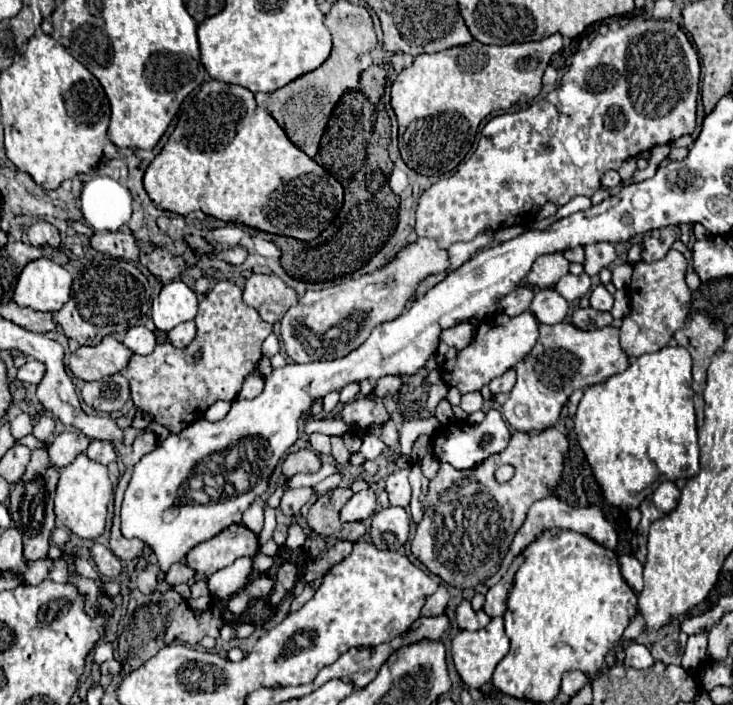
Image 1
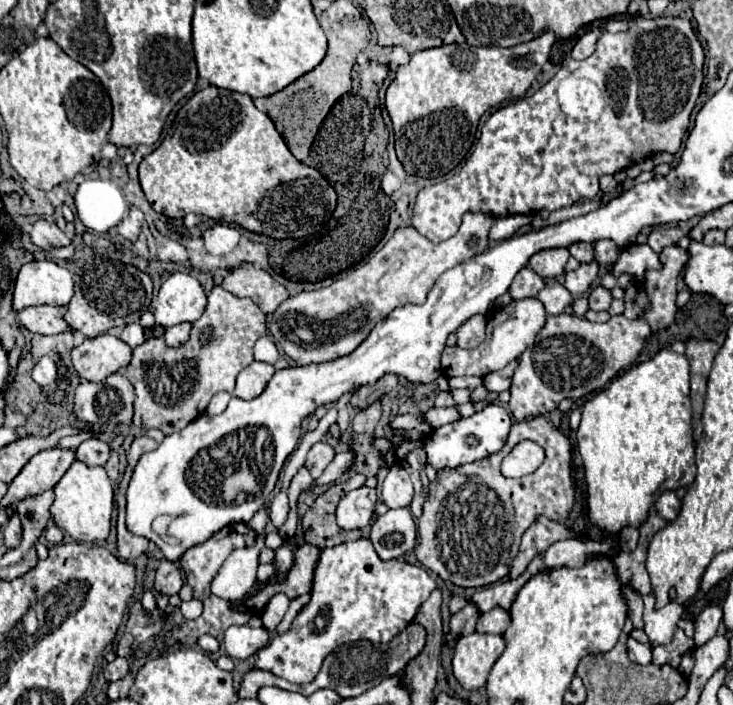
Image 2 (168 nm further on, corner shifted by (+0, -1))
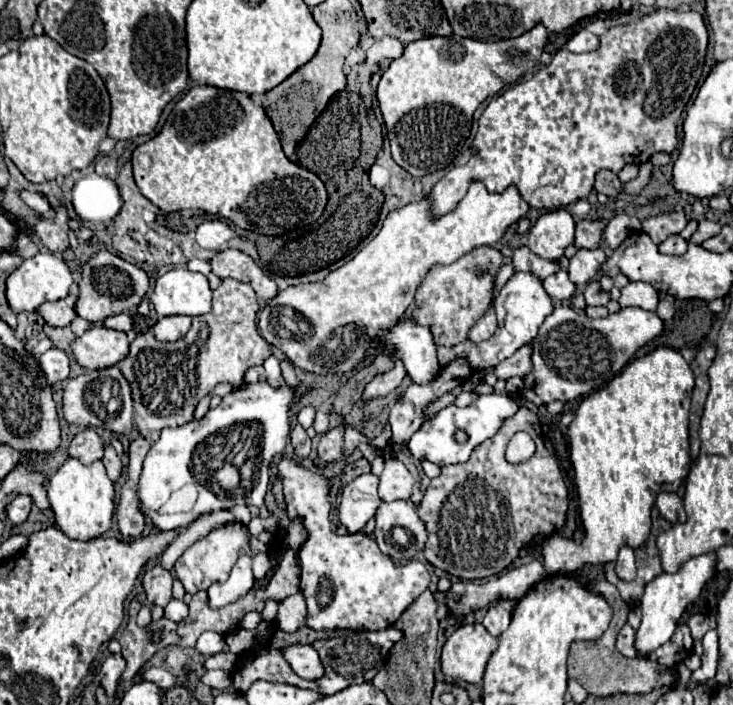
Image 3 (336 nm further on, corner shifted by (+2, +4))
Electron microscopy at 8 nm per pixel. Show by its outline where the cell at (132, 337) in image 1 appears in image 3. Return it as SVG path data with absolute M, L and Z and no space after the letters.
M116 314L116 316L110 316L104 320L104 326L106 328L112 328L112 330L122 330L122 332L130 332L132 330L132 318L128 314Z

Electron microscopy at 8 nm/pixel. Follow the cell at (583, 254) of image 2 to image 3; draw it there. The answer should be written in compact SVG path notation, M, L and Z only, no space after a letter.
M582 220L576 224L576 248L598 248L602 242L602 230L604 222L602 220Z

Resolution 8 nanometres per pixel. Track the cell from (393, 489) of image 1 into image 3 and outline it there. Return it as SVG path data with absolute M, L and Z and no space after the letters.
M396 458L386 460L384 472L380 474L380 486L378 486L380 498L384 502L408 500L412 494L412 486L414 486L414 478L408 472L408 468Z

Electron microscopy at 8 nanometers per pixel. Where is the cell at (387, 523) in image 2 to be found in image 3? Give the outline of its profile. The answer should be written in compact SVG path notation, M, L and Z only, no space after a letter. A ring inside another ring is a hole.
M394 500L394 502L384 502L378 512L376 512L376 530L374 538L380 546L380 550L394 558L394 560L412 560L418 552L424 550L426 544L426 526L418 518L414 506L408 500ZM394 526L402 526L408 530L412 536L412 542L408 548L394 546L388 536Z

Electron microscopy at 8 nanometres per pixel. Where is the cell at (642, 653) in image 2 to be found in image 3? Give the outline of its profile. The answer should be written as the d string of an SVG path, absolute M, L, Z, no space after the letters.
M626 624L616 638L616 650L626 656L626 658L634 658L636 656L636 648L634 648L634 628L630 624Z

